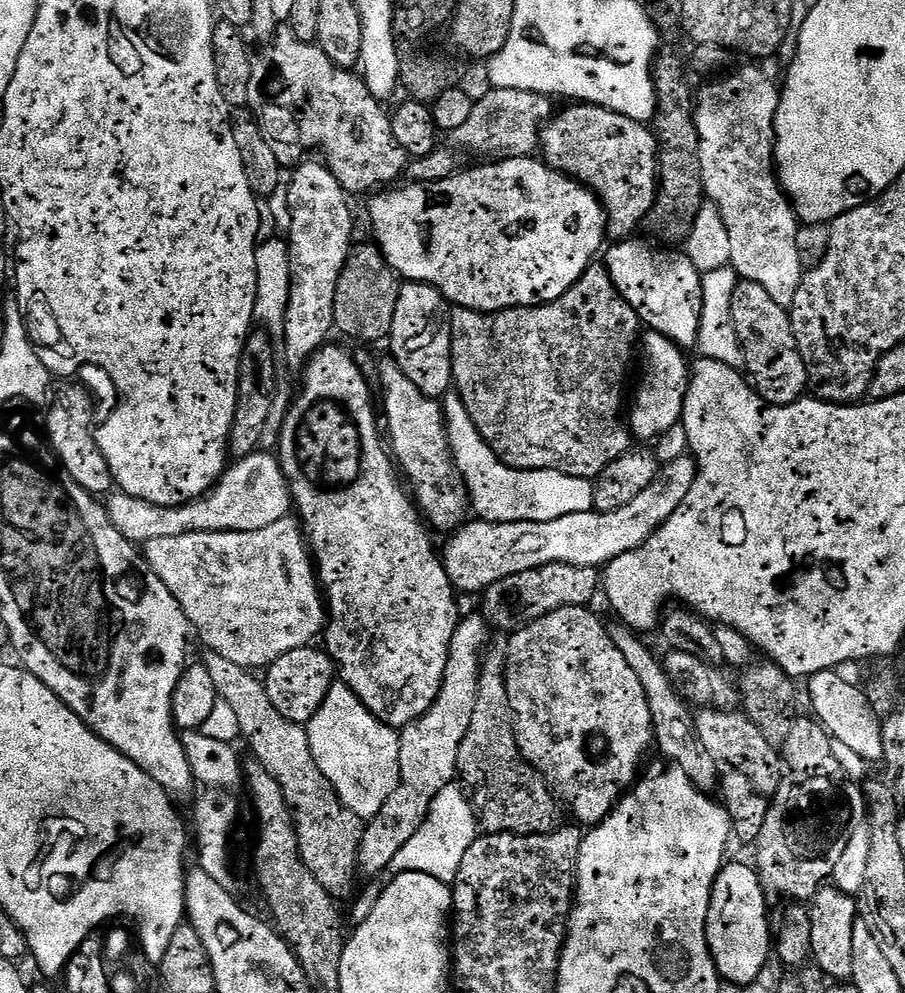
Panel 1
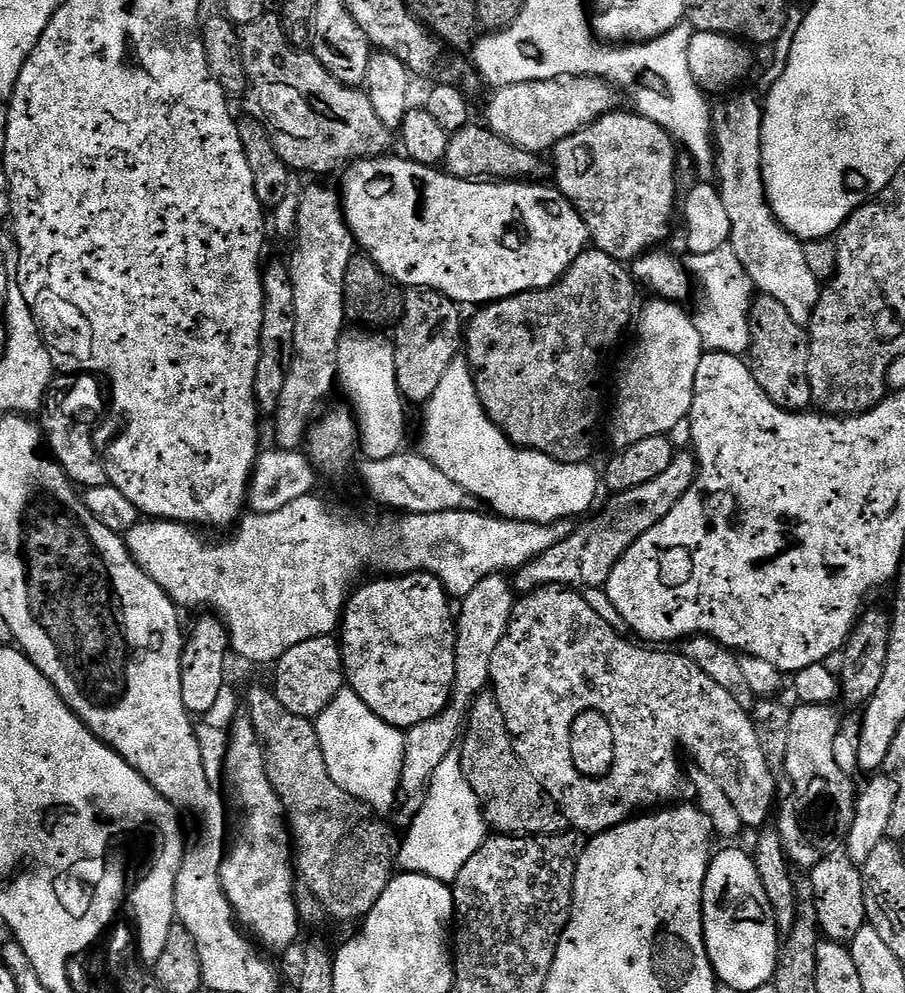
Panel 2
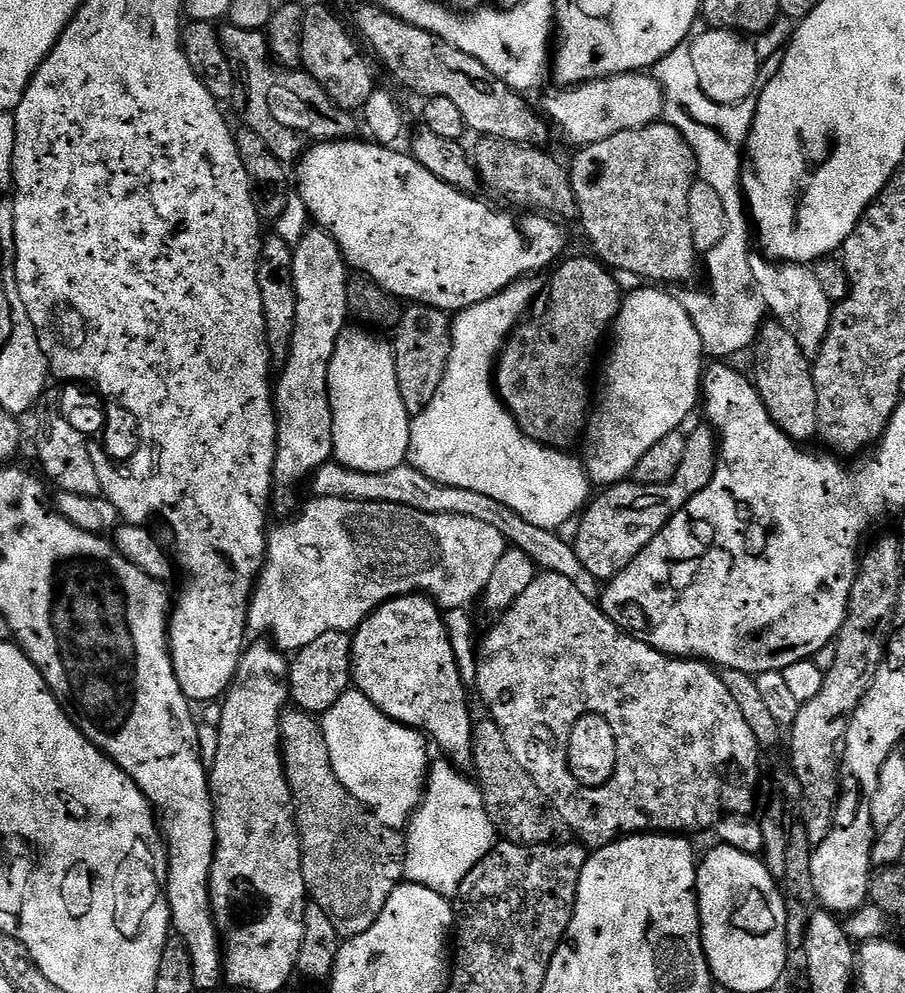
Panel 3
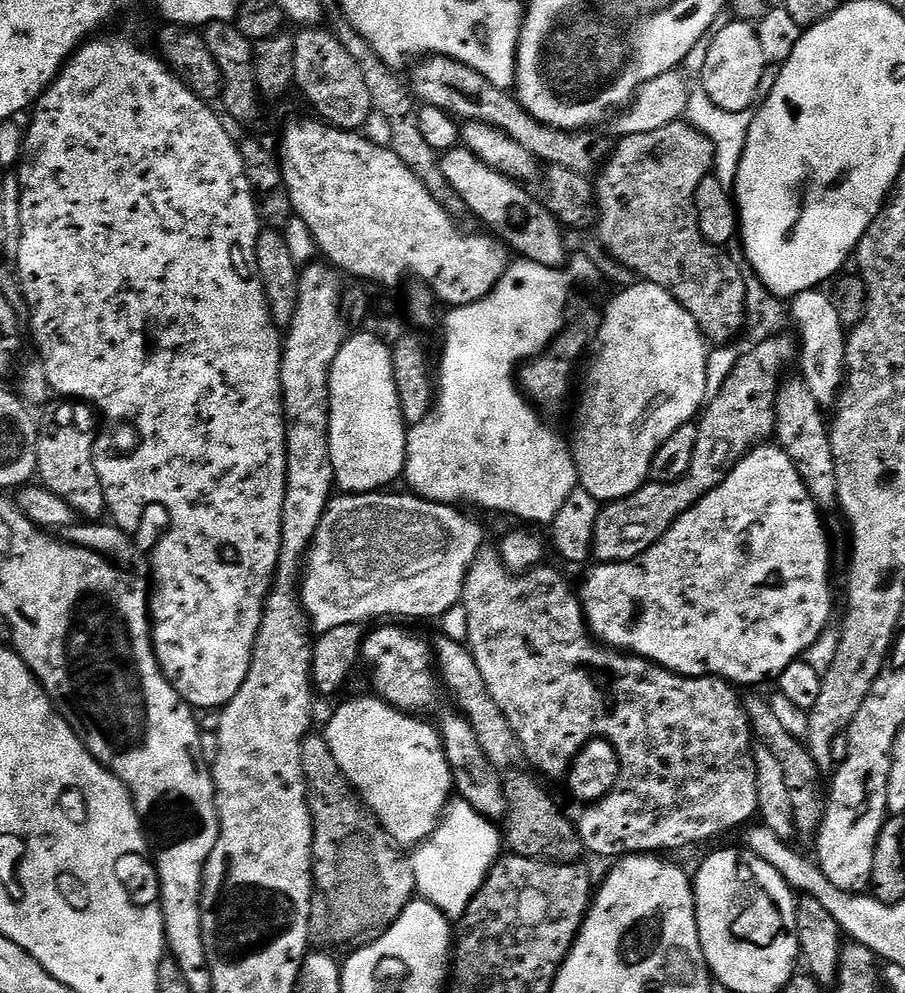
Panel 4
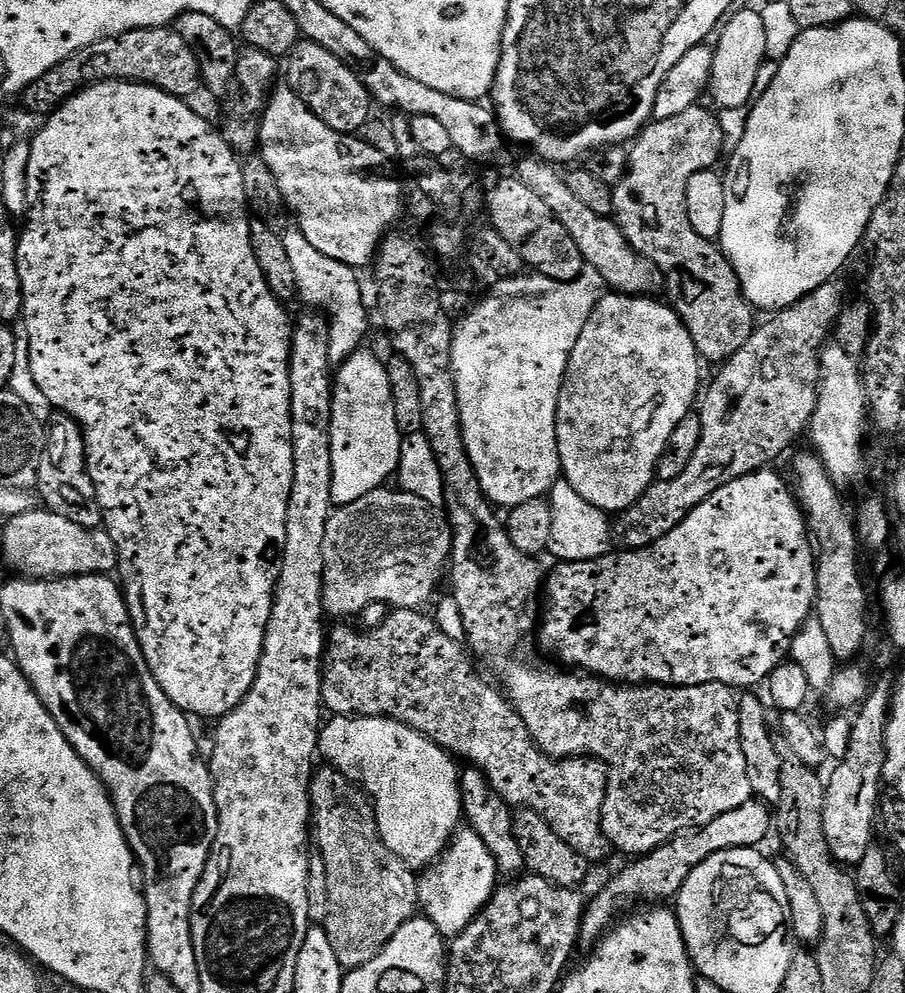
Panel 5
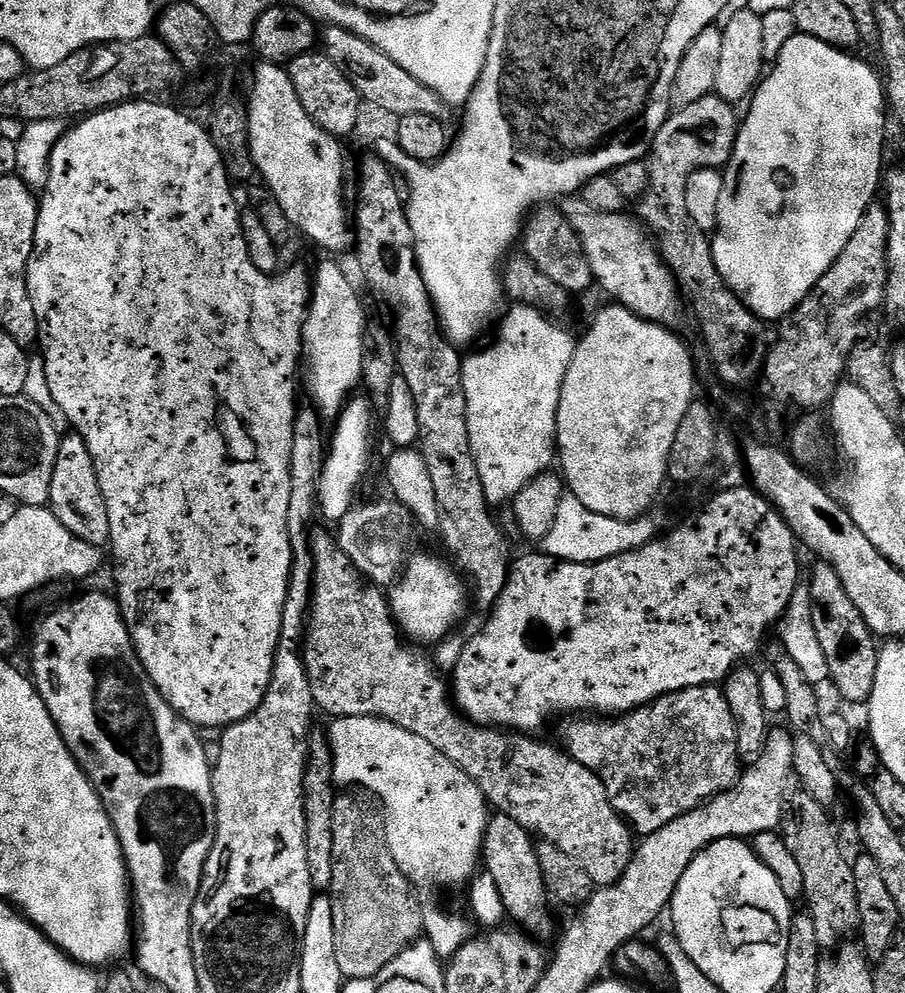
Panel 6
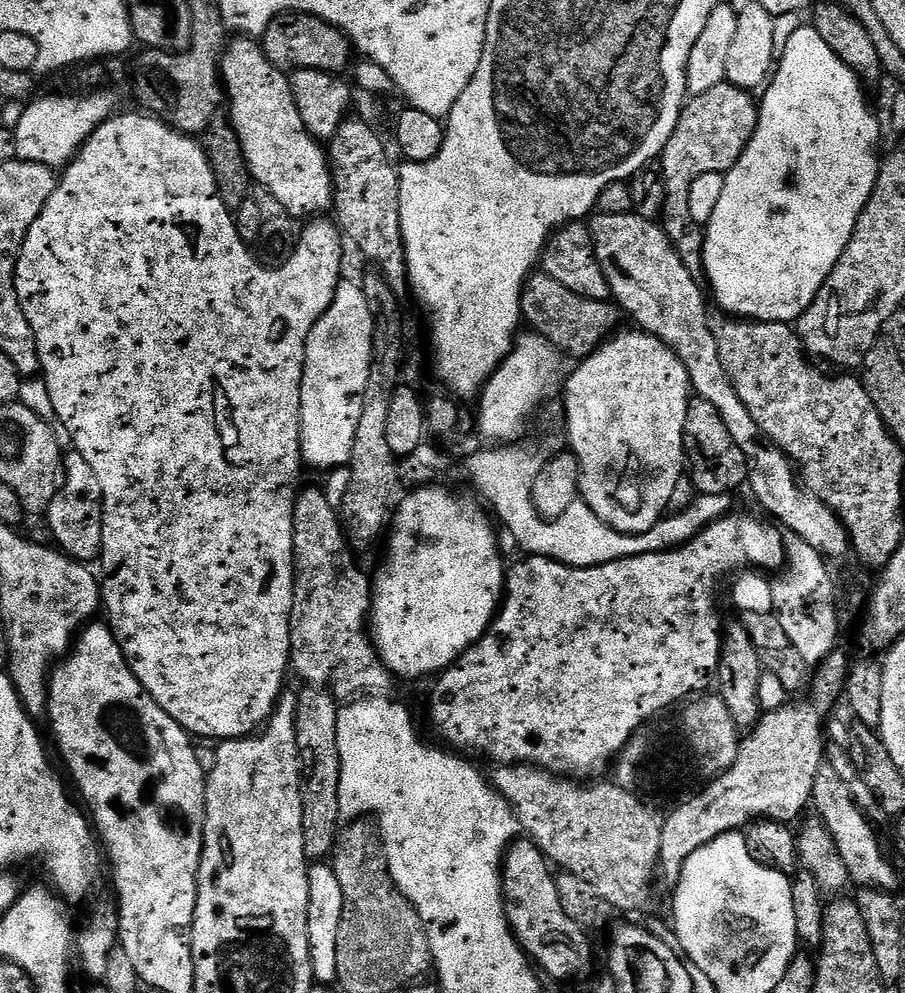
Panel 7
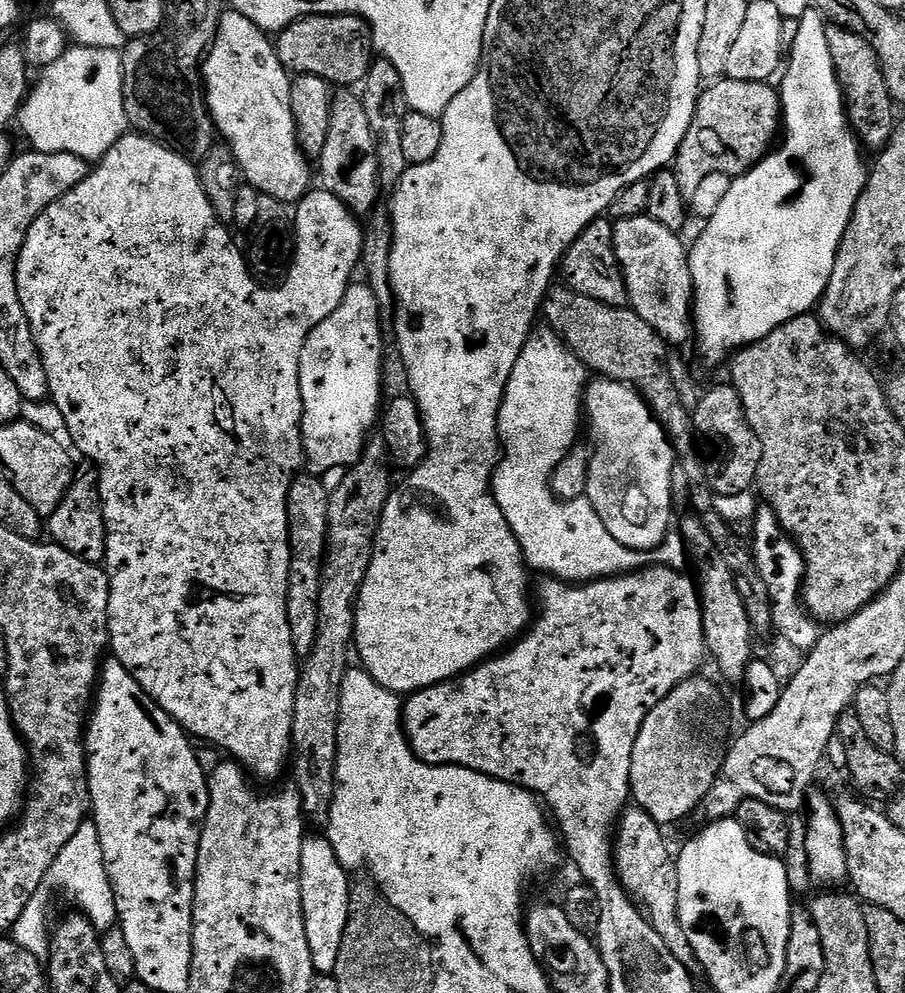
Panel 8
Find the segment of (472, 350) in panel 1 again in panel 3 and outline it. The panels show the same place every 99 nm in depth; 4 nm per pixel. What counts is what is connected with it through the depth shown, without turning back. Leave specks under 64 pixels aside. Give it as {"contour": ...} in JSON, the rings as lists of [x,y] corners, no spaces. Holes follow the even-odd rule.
{"contour":[[[569,255],[555,265],[551,273],[553,276],[532,301],[526,319],[500,349],[494,369],[496,394],[508,407],[509,414],[527,436],[547,448],[568,450],[575,440],[577,443],[583,437],[590,415],[588,371],[591,370],[592,364],[588,359],[595,354],[600,339],[609,335],[610,329],[616,323],[616,316],[620,313],[622,291],[620,292],[619,282],[612,277],[615,276],[613,269],[595,255],[587,255]]]}

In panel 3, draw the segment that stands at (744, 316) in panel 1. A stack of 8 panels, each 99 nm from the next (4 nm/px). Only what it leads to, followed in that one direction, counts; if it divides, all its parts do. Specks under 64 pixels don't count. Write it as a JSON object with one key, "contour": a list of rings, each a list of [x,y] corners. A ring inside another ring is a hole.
{"contour":[[[768,322],[761,327],[755,339],[755,350],[754,383],[770,418],[790,439],[797,442],[815,441],[818,436],[818,394],[812,377],[812,366],[802,346],[794,342],[794,334],[790,334],[790,330],[778,323]]]}

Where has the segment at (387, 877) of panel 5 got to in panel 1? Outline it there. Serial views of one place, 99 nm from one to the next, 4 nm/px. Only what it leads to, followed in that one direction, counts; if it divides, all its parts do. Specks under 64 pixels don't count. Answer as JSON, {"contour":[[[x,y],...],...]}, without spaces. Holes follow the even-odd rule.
{"contour":[[[208,652],[205,657],[202,663],[206,670],[210,670],[217,697],[228,702],[238,717],[243,742],[252,747],[251,755],[262,762],[262,766],[270,770],[278,786],[282,786],[282,794],[288,811],[292,814],[292,825],[296,828],[300,857],[306,870],[310,870],[310,874],[314,874],[314,878],[322,882],[322,886],[332,897],[350,895],[356,884],[356,874],[358,875],[365,821],[340,801],[340,797],[314,762],[307,727],[295,724],[279,714],[277,707],[270,702],[263,679],[255,680],[252,677],[255,675],[249,669],[238,666],[238,662],[226,662],[226,658],[213,652]]]}

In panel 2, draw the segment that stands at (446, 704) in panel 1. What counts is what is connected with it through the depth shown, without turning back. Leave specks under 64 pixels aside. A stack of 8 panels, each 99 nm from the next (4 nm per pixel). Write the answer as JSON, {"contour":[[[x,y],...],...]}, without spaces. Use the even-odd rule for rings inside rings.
{"contour":[[[497,574],[484,578],[478,586],[474,586],[474,590],[470,590],[470,594],[459,601],[458,615],[455,617],[456,661],[452,697],[439,715],[407,729],[404,738],[404,769],[400,779],[403,800],[395,813],[401,826],[411,824],[418,814],[422,802],[428,797],[428,784],[432,781],[432,775],[442,760],[459,745],[472,704],[489,687],[490,658],[494,658],[494,650],[498,650],[498,642],[502,642],[508,623],[512,621],[517,599],[513,581],[507,575]]]}

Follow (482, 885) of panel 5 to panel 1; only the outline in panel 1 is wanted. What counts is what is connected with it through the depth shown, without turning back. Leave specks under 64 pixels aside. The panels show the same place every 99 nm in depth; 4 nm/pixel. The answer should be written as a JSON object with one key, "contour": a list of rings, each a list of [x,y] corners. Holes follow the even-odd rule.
{"contour":[[[459,783],[447,784],[435,796],[420,821],[416,833],[394,854],[389,871],[393,875],[404,872],[418,872],[430,874],[446,885],[451,885],[457,878],[458,867],[462,858],[466,858],[466,850],[476,841],[478,835],[478,821],[472,806],[472,801],[466,795],[465,789]],[[464,791],[464,792],[463,792]]]}

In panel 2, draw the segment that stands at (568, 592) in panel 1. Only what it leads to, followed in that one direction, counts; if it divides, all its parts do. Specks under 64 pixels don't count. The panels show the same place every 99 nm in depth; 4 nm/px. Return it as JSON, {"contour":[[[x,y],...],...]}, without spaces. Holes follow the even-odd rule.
{"contour":[[[681,451],[670,462],[666,474],[658,474],[654,482],[646,482],[646,486],[638,486],[629,492],[617,492],[611,497],[608,509],[601,516],[593,515],[589,524],[577,527],[567,540],[560,541],[546,550],[538,558],[529,560],[514,572],[514,588],[517,593],[529,594],[537,592],[540,588],[559,586],[573,590],[585,588],[604,588],[608,583],[614,566],[626,554],[628,547],[639,536],[646,534],[690,490],[690,486],[696,481],[697,470],[696,457],[691,451]]]}

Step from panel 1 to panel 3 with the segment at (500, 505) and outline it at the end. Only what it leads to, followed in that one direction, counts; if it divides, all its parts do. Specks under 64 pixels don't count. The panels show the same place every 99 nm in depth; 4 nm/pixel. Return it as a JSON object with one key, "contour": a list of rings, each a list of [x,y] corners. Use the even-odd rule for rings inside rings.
{"contour":[[[525,278],[516,280],[509,288],[504,288],[498,294],[486,298],[486,302],[478,302],[466,310],[455,313],[452,320],[452,349],[450,350],[450,358],[442,378],[442,386],[438,386],[438,394],[434,394],[434,402],[430,402],[430,406],[426,406],[426,410],[422,410],[422,414],[411,417],[412,425],[410,426],[408,460],[413,468],[422,470],[422,474],[426,474],[426,478],[430,478],[434,482],[445,484],[446,486],[462,486],[462,490],[475,490],[477,494],[487,494],[490,498],[502,502],[502,506],[510,506],[510,510],[514,510],[514,514],[522,514],[522,518],[526,522],[530,522],[530,526],[558,530],[566,521],[579,517],[582,509],[589,503],[590,495],[588,496],[588,488],[590,489],[590,481],[588,474],[584,471],[583,463],[577,457],[575,460],[574,457],[568,456],[572,454],[569,454],[567,451],[558,448],[547,448],[544,444],[539,444],[537,440],[527,436],[518,426],[518,422],[509,414],[508,407],[497,396],[494,383],[494,369],[500,349],[504,347],[508,337],[516,331],[518,325],[525,319],[526,313],[531,309],[532,301],[538,295],[538,284],[536,288],[536,284],[532,280],[535,279]]]}

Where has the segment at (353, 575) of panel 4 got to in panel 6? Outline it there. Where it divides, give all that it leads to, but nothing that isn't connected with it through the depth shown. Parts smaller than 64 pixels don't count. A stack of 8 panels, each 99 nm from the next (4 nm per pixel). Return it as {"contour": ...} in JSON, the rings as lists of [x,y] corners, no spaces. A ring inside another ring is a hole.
{"contour":[[[391,498],[373,504],[354,506],[338,522],[338,539],[342,550],[356,564],[361,576],[377,586],[395,585],[410,560],[408,551],[416,540],[414,513]]]}

